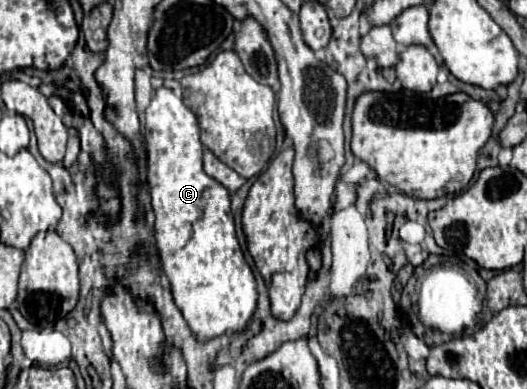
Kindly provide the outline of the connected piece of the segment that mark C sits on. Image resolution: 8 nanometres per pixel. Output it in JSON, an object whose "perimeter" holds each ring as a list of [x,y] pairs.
{"perimeter":[[[160,87],[154,91],[152,103],[146,109],[146,155],[148,155],[148,193],[156,215],[154,239],[160,251],[162,269],[170,281],[174,303],[182,311],[190,329],[198,339],[218,337],[230,331],[242,331],[256,309],[256,279],[244,253],[238,245],[234,231],[234,217],[230,213],[230,195],[226,187],[208,177],[202,169],[204,147],[200,143],[198,119],[184,105],[182,97],[176,97],[172,89]]]}

